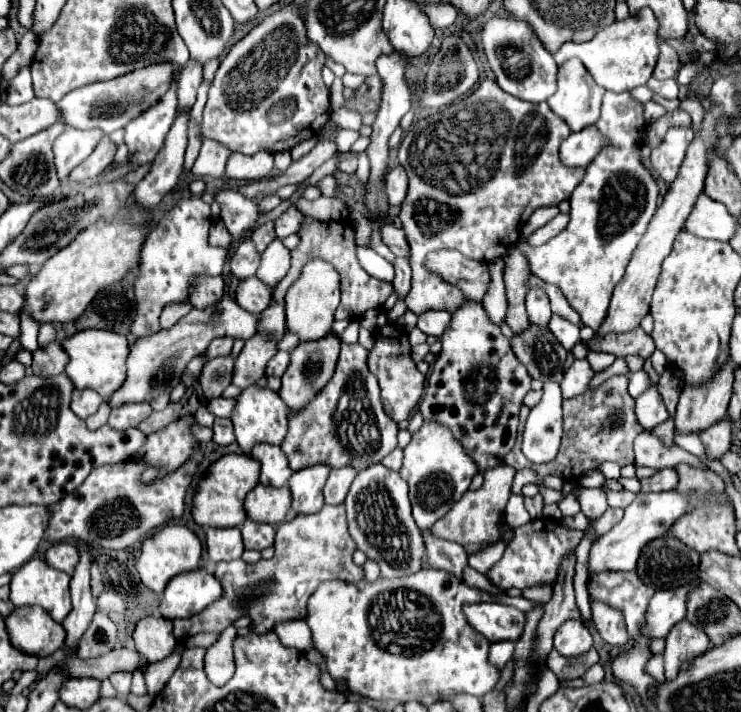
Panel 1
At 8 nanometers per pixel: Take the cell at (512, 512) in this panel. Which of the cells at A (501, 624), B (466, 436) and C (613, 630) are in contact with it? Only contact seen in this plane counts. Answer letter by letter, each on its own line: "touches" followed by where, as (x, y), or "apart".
A: apart
B: apart
C: apart

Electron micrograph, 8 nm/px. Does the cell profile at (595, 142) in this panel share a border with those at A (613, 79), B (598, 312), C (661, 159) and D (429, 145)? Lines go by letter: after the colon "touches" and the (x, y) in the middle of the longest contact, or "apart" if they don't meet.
A: apart
B: touches (603, 148)
C: apart
D: touches (561, 160)

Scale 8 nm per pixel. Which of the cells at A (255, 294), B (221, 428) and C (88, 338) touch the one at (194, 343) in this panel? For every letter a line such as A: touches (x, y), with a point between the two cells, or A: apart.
A: touches (246, 309)
B: apart
C: touches (126, 372)

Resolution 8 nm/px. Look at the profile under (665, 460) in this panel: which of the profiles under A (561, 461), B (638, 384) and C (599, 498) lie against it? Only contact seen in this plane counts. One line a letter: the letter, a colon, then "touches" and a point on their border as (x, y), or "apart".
A: touches (633, 446)
B: apart
C: apart

